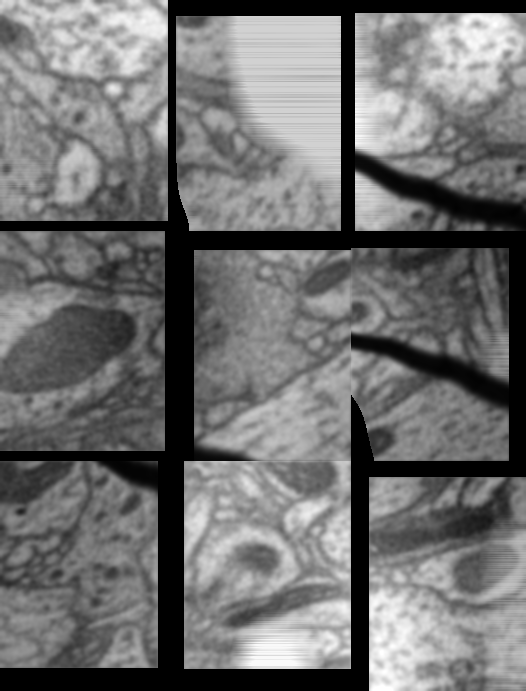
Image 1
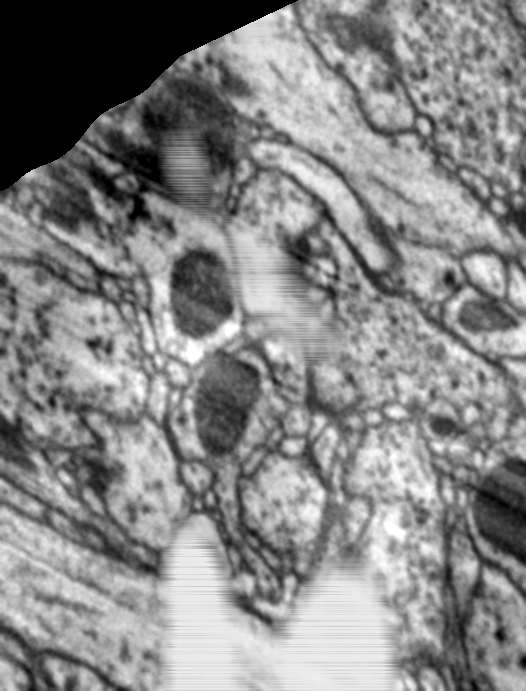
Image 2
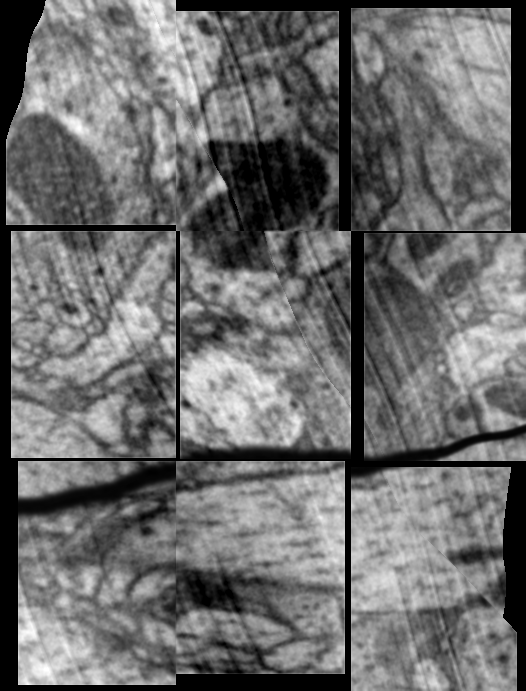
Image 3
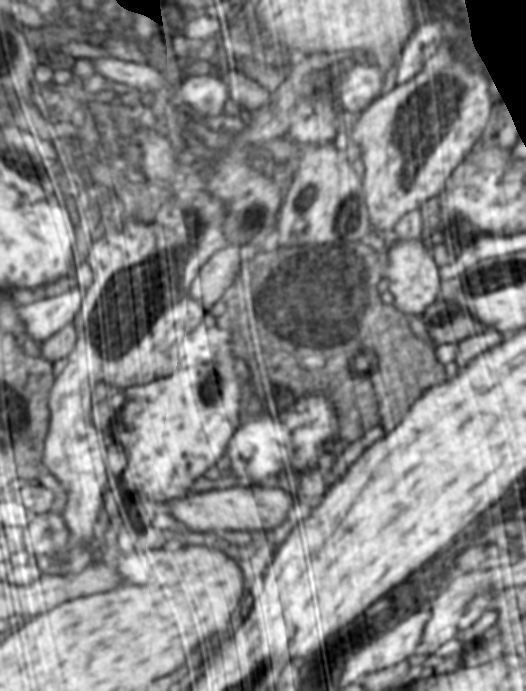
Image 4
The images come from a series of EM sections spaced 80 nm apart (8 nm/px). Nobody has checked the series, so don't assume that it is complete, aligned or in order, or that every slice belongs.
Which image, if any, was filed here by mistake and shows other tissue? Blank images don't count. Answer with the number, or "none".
2

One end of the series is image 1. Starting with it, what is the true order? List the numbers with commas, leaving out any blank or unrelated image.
1, 3, 4

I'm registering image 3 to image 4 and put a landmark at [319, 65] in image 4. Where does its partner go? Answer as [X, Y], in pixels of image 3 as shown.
[460, 136]

